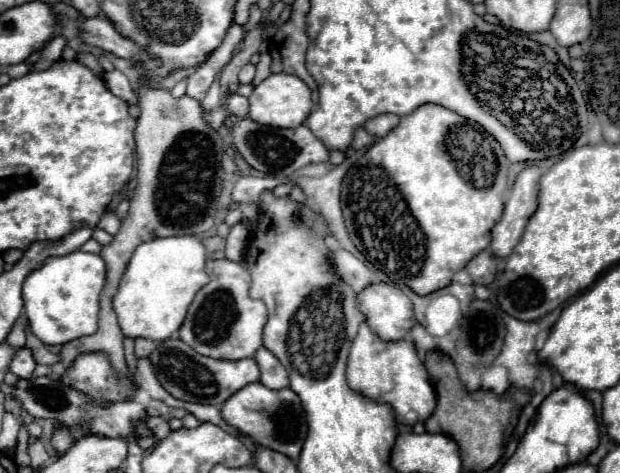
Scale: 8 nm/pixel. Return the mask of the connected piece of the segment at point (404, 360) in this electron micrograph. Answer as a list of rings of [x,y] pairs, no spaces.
[[[367,323],[359,327],[359,333],[349,351],[347,383],[353,391],[373,401],[389,403],[393,407],[397,421],[403,425],[415,425],[417,421],[425,421],[437,405],[429,373],[425,371],[425,365],[417,357],[415,347],[407,341],[395,341],[395,343],[381,341],[367,327]]]

